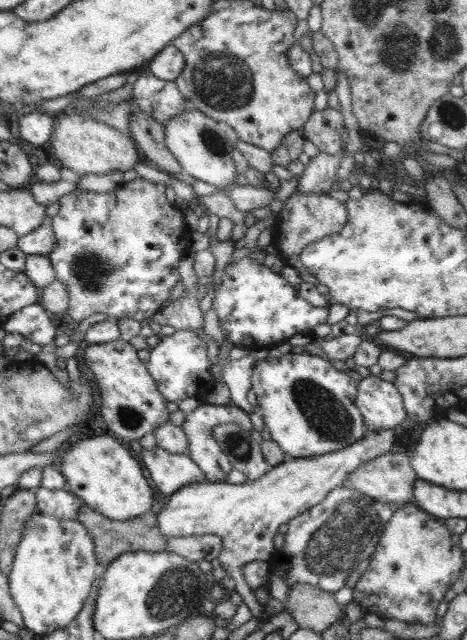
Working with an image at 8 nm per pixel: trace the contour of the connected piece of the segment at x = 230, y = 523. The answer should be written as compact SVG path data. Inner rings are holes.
M395 429L367 431L357 443L317 457L287 458L272 466L257 481L245 481L237 485L211 481L195 481L181 486L169 496L165 508L157 513L157 527L168 537L202 536L215 534L221 538L221 553L218 560L226 573L235 581L236 593L243 598L253 618L265 622L270 615L254 595L243 576L243 569L251 561L269 561L275 551L273 537L279 527L305 510L317 505L336 487L346 485L349 475L359 464L389 452L395 442Z

